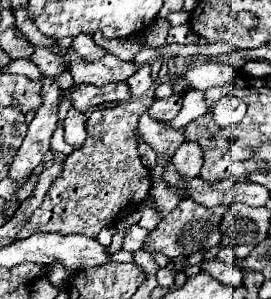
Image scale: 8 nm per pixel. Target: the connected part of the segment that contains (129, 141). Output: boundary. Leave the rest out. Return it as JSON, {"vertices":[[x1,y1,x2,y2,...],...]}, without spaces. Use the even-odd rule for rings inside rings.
{"vertices":[[151,96,133,98,115,108,103,108,89,114,89,136,85,144,67,156,61,176,57,176,45,196,45,202,39,206,39,210,35,210,19,238,28,238,43,230,97,238,105,226,117,224,145,202,151,188,151,174,149,168,145,168,139,160,137,120,151,106,151,102]]}

